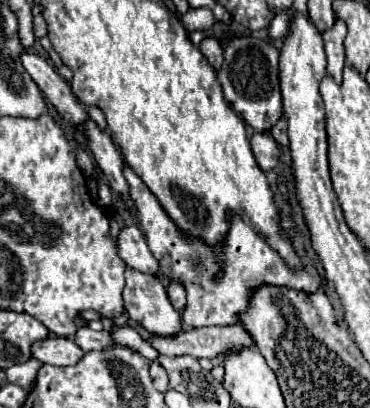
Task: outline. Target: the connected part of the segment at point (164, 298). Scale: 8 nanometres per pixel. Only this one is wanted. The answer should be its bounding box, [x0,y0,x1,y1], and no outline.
[122,268,182,334]

